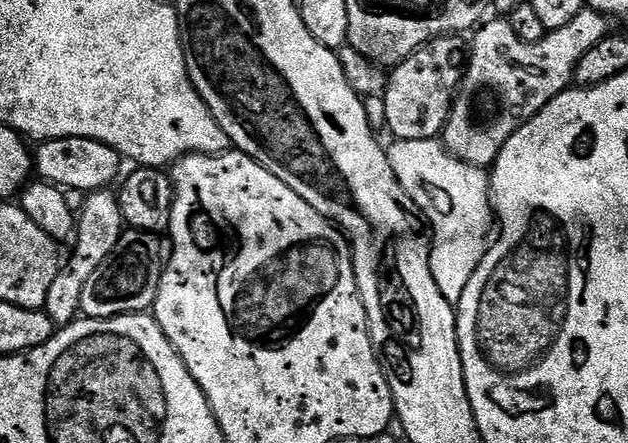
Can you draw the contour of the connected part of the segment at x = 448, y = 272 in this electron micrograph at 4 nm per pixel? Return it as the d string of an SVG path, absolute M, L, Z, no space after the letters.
M399 139L390 144L387 154L391 169L405 192L415 201L427 224L428 234L429 231L433 234L428 253L435 285L439 285L449 303L456 305L463 297L463 289L467 289L467 281L471 281L485 256L489 226L492 228L495 223L490 172L455 158L437 139Z

